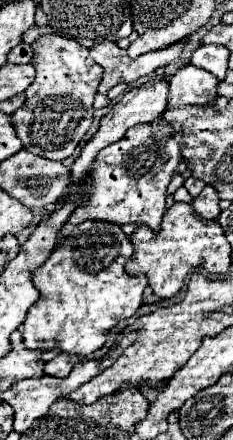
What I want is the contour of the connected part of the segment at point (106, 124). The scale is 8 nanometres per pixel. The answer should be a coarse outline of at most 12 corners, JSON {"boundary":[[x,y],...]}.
{"boundary":[[168,79],[130,89],[102,117],[72,165],[70,187],[86,177],[100,149],[130,127],[152,123],[168,103]]}

